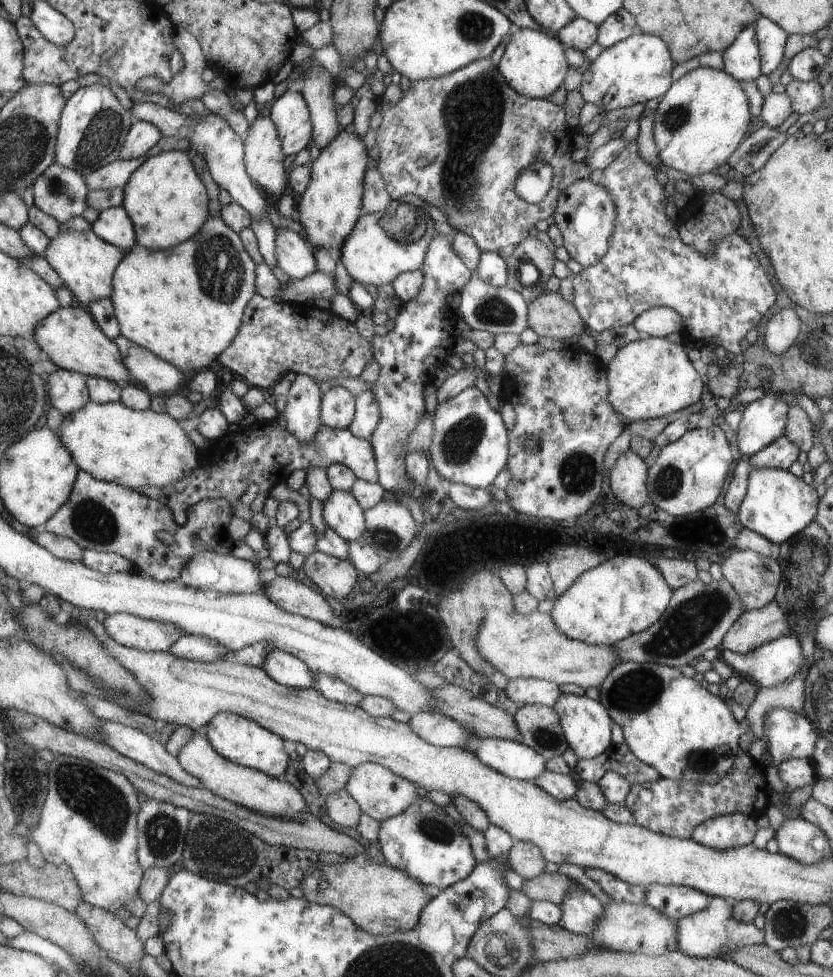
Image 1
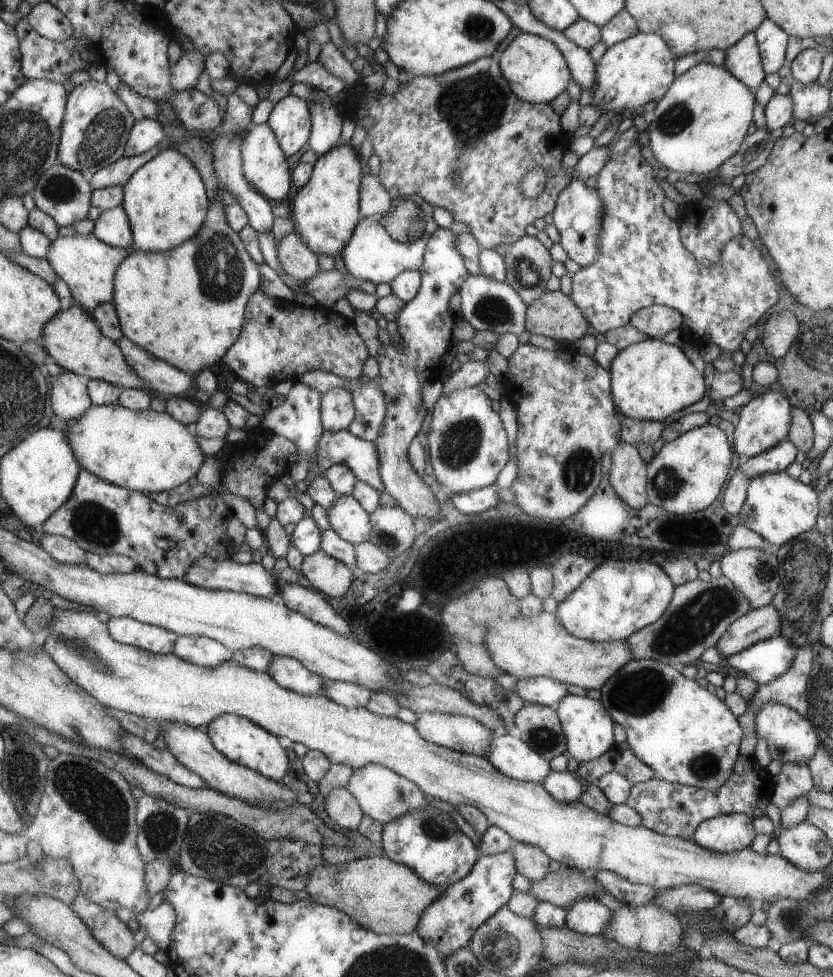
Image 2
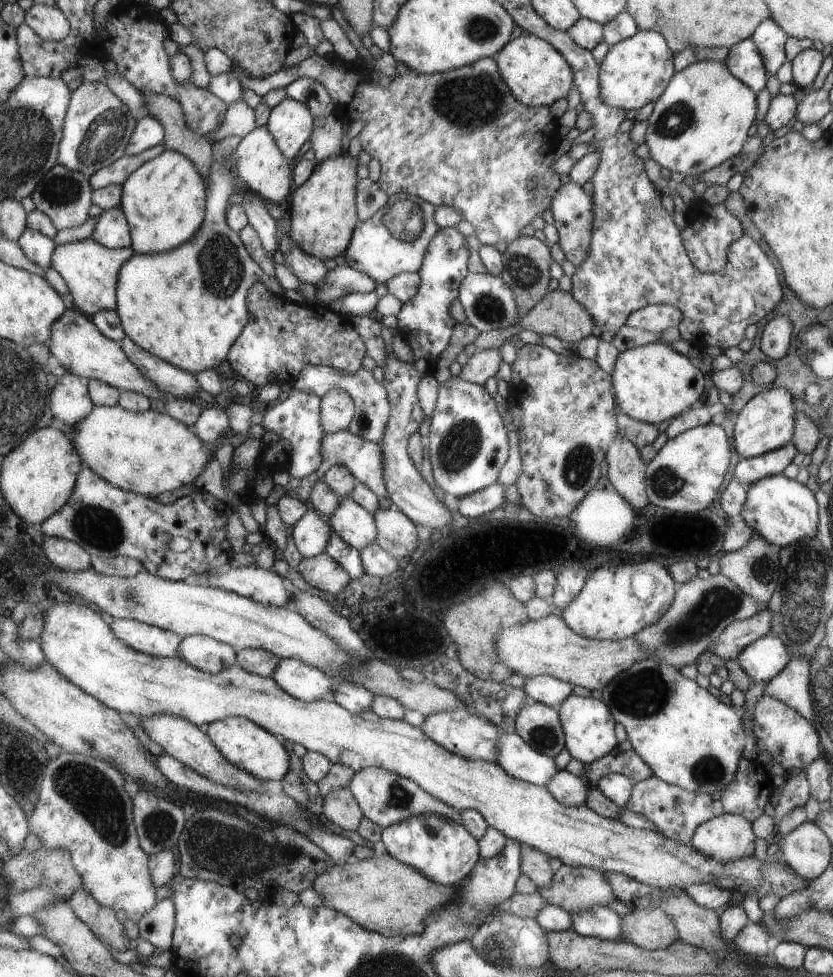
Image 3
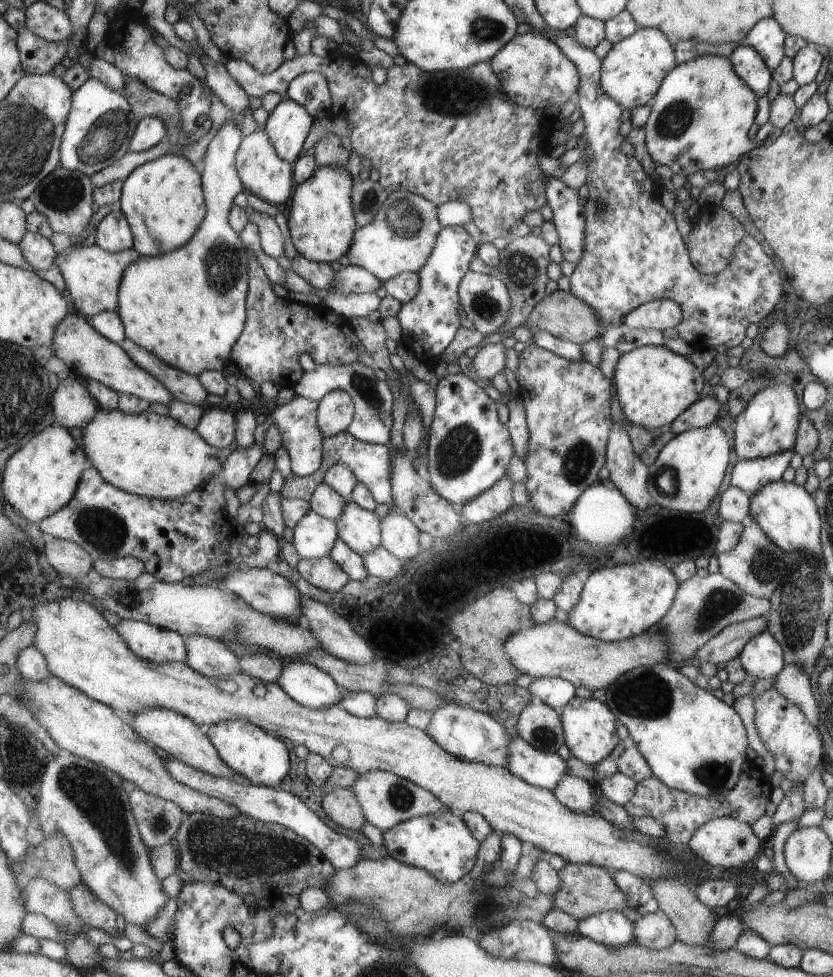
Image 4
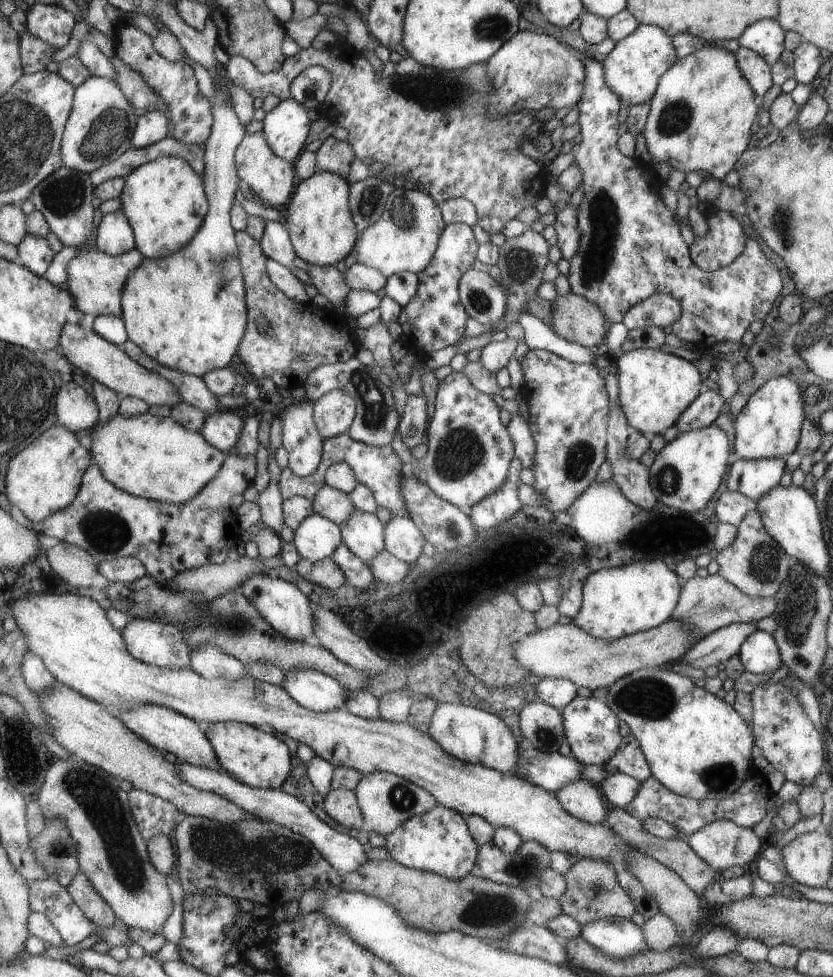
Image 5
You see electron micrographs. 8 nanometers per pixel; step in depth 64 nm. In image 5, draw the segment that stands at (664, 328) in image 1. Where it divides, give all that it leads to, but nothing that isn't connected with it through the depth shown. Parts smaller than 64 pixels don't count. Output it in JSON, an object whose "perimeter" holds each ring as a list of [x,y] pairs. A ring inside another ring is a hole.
{"perimeter":[[[658,293],[641,300],[626,314],[622,322],[629,330],[646,327],[670,327],[680,318],[680,301],[673,296]]]}

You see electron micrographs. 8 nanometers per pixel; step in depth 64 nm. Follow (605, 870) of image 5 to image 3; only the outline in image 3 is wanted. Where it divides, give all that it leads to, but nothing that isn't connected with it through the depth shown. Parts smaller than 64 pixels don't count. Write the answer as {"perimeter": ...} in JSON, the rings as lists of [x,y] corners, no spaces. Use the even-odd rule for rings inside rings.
{"perimeter":[[[564,864],[555,872],[554,882],[550,882],[550,886],[540,888],[538,891],[547,903],[566,909],[571,915],[582,912],[584,908],[588,910],[594,906],[609,906],[617,899],[613,885],[601,870]]]}

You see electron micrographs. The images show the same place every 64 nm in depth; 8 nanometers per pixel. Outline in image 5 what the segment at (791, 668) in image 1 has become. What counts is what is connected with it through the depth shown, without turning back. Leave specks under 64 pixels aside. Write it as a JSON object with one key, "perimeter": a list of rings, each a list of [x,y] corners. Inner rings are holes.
{"perimeter":[[[760,629],[744,641],[737,655],[745,670],[752,674],[774,674],[783,665],[773,634]]]}

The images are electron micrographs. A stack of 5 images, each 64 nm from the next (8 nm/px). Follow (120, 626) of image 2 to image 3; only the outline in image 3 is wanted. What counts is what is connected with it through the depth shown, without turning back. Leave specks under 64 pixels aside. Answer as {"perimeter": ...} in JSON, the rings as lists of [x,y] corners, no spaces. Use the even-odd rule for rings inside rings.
{"perimeter":[[[116,619],[111,625],[116,636],[125,640],[138,652],[166,658],[178,656],[182,642],[178,633],[134,619]]]}

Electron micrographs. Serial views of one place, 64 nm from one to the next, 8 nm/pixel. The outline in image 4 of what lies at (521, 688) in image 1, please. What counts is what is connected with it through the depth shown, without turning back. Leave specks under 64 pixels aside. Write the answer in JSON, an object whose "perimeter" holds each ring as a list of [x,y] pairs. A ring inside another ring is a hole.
{"perimeter":[[[538,677],[532,680],[527,689],[533,696],[533,702],[542,702],[557,710],[575,697],[575,686],[569,680],[558,677]]]}

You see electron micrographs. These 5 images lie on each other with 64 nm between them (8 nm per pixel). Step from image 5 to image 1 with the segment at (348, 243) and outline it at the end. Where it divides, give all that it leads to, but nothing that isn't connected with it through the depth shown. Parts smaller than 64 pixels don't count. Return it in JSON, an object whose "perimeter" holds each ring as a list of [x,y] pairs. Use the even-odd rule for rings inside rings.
{"perimeter":[[[351,127],[339,132],[330,144],[317,151],[310,162],[311,179],[306,190],[298,197],[296,219],[304,227],[308,244],[316,248],[328,248],[337,253],[360,218],[362,184],[366,174],[366,148]]]}

